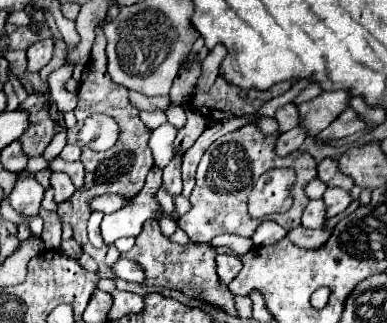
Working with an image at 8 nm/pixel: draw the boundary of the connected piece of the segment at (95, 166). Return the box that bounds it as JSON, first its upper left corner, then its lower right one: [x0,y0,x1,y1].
[58,29,154,245]

